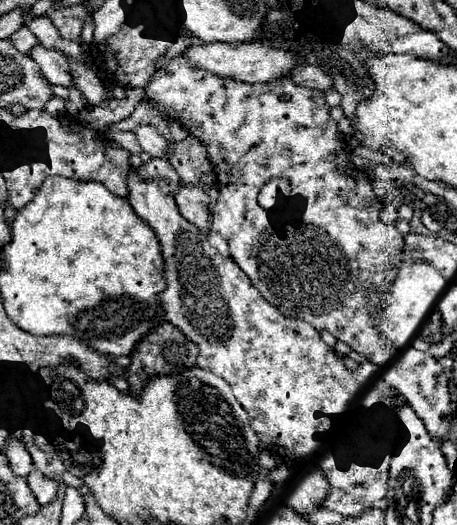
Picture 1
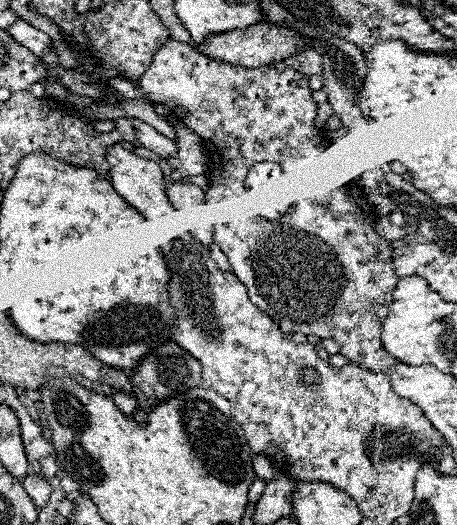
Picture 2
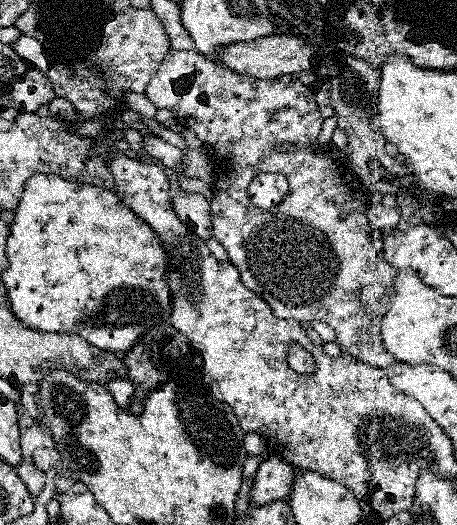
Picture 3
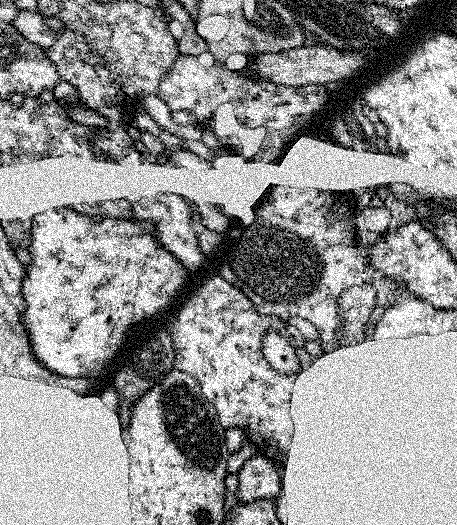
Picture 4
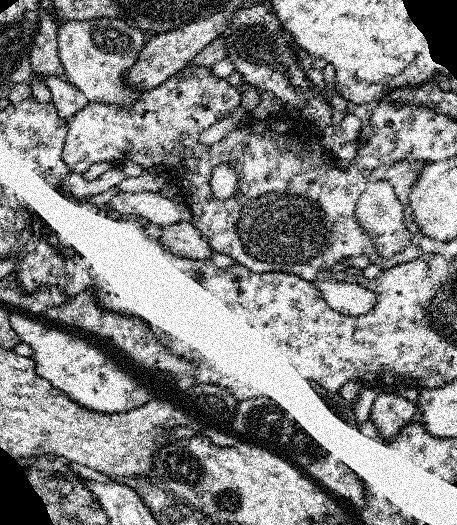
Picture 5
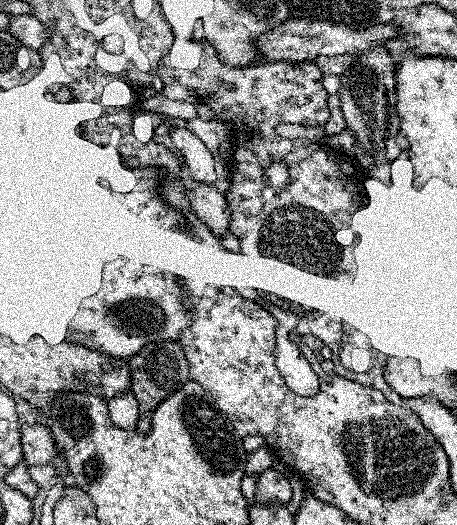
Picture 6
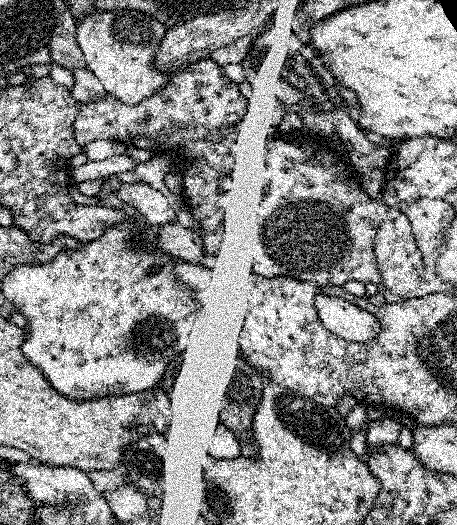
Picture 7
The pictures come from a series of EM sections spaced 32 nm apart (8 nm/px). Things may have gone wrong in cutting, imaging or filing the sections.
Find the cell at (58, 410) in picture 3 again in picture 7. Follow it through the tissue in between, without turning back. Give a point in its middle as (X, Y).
(312, 488)

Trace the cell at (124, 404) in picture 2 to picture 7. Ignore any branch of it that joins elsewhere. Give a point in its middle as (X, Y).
(222, 443)

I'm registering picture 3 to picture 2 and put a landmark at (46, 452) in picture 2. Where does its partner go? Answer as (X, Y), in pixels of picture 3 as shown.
(41, 441)

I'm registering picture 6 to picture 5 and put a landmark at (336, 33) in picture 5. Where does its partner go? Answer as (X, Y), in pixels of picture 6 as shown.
(431, 123)

